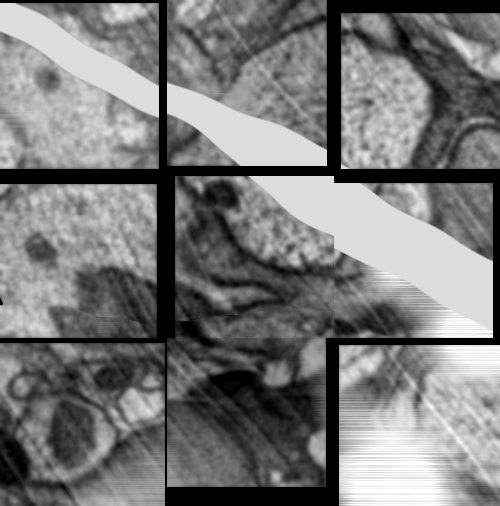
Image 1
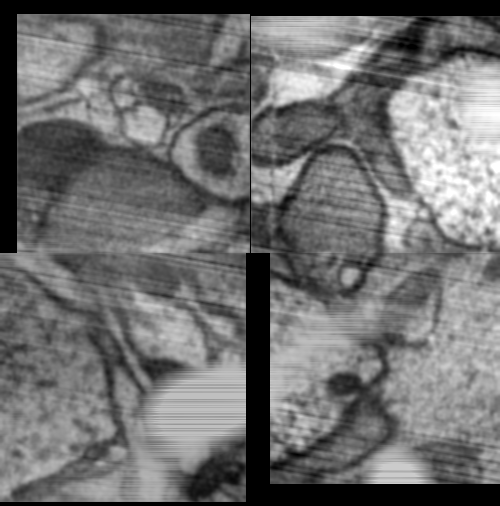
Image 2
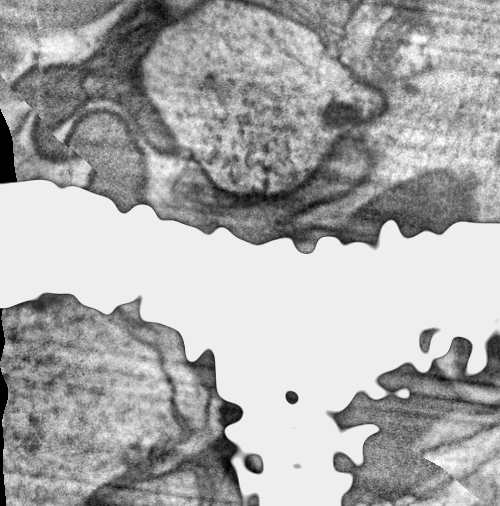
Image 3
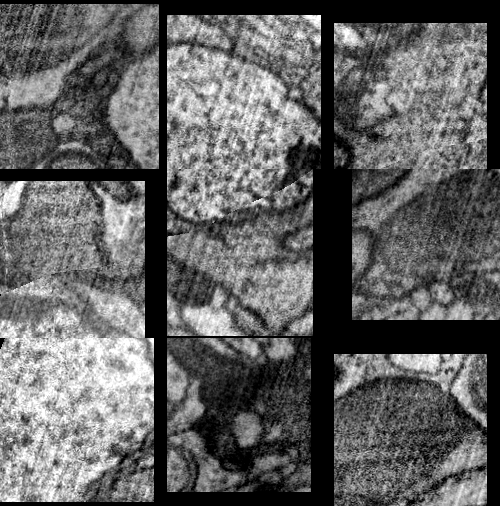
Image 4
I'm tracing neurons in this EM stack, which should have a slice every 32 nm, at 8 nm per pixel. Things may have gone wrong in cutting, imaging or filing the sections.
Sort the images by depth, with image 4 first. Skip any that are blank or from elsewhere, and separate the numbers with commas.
4, 3, 1, 2

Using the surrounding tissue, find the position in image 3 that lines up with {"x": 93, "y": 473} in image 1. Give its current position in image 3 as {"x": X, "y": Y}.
{"x": 464, "y": 392}

